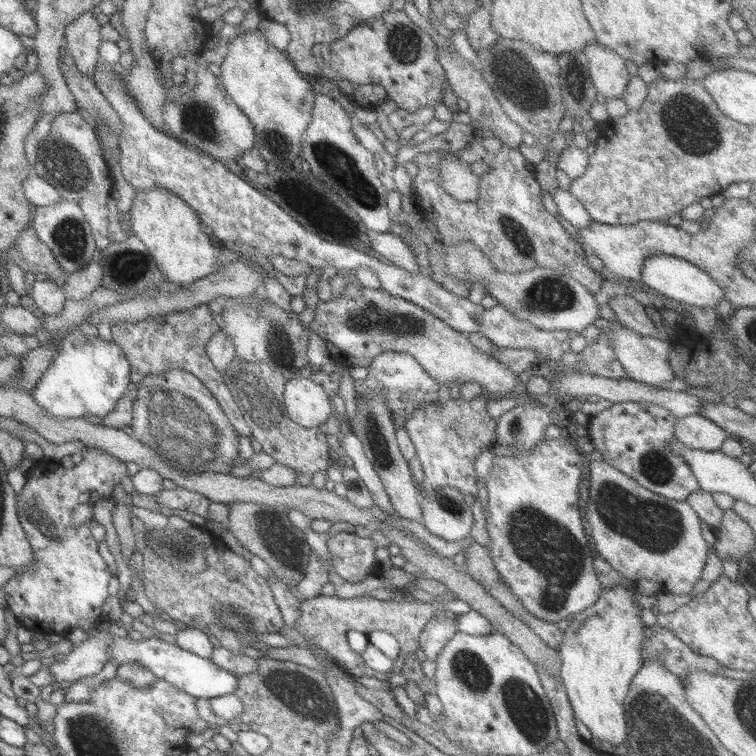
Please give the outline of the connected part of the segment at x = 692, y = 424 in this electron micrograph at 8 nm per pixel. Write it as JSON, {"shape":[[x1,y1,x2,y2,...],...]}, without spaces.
{"shape":[[691,414,676,419,672,436,687,448,717,451,727,434,703,415]]}

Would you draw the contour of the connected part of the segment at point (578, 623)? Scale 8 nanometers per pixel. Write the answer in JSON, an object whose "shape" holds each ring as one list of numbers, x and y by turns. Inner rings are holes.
{"shape":[[613,586,607,590,602,589,593,605,569,618,569,626,563,630,563,636,556,650,560,661,559,681,569,699,573,718,587,728,593,743,601,744,606,749,623,747,622,743,627,736,623,699,631,679,643,664,641,645,643,645,644,624,639,619,640,608,633,602,633,597,636,596,634,587,628,589]]}

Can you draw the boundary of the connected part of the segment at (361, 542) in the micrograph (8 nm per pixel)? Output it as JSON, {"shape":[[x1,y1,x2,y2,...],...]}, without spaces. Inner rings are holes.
{"shape":[[337,532,327,541,328,553,331,555,330,564,333,566,333,572,349,583,359,583,369,575,377,575,378,568,375,564,375,543,369,537,359,537,355,533]]}

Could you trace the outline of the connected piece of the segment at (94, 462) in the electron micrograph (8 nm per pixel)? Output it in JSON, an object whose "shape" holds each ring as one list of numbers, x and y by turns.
{"shape":[[88,448,81,451,82,459,72,468,57,469,42,474,29,474,21,490,16,494,16,509,20,527,23,529,32,550,34,560,32,571,17,573,3,585,6,607,13,613,19,627,27,631,41,634,65,634,84,621,103,622,101,606,107,598,107,584,111,579,111,572,99,553,97,540,94,540,89,531,91,519,78,525,71,524,71,512,79,504,93,507,97,500,109,497,113,488,119,486,121,478,129,476,125,463,113,458,110,454,98,448]]}

